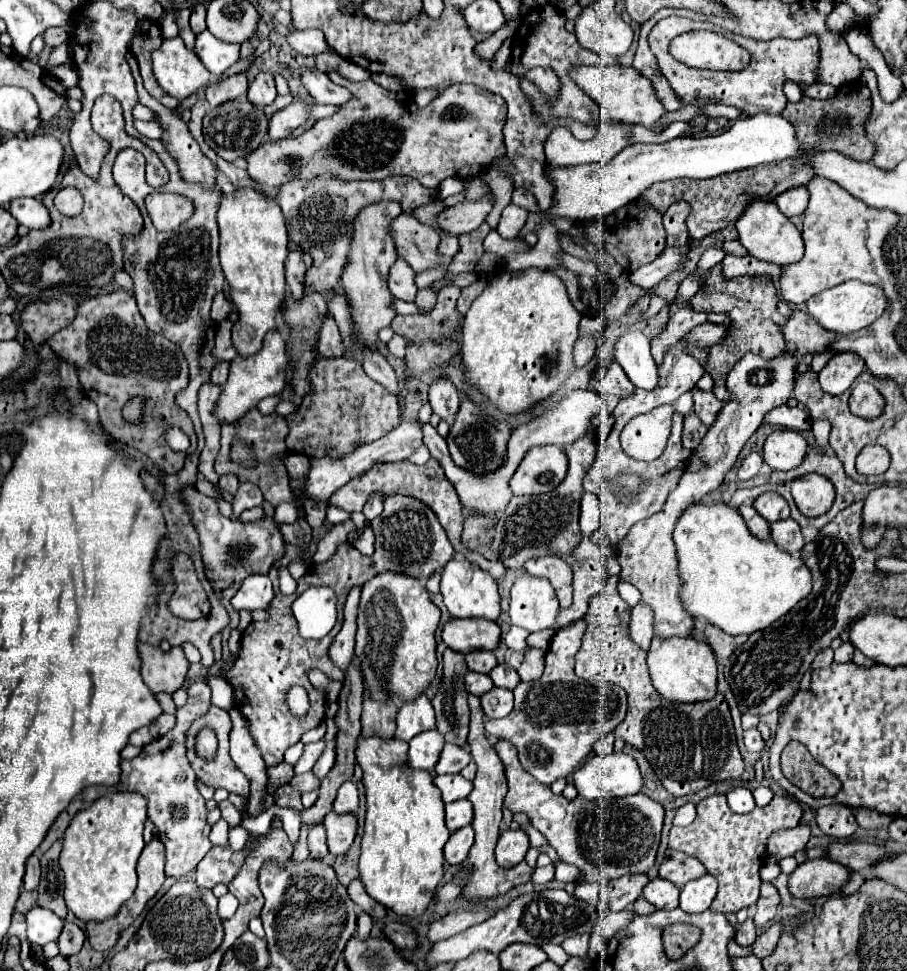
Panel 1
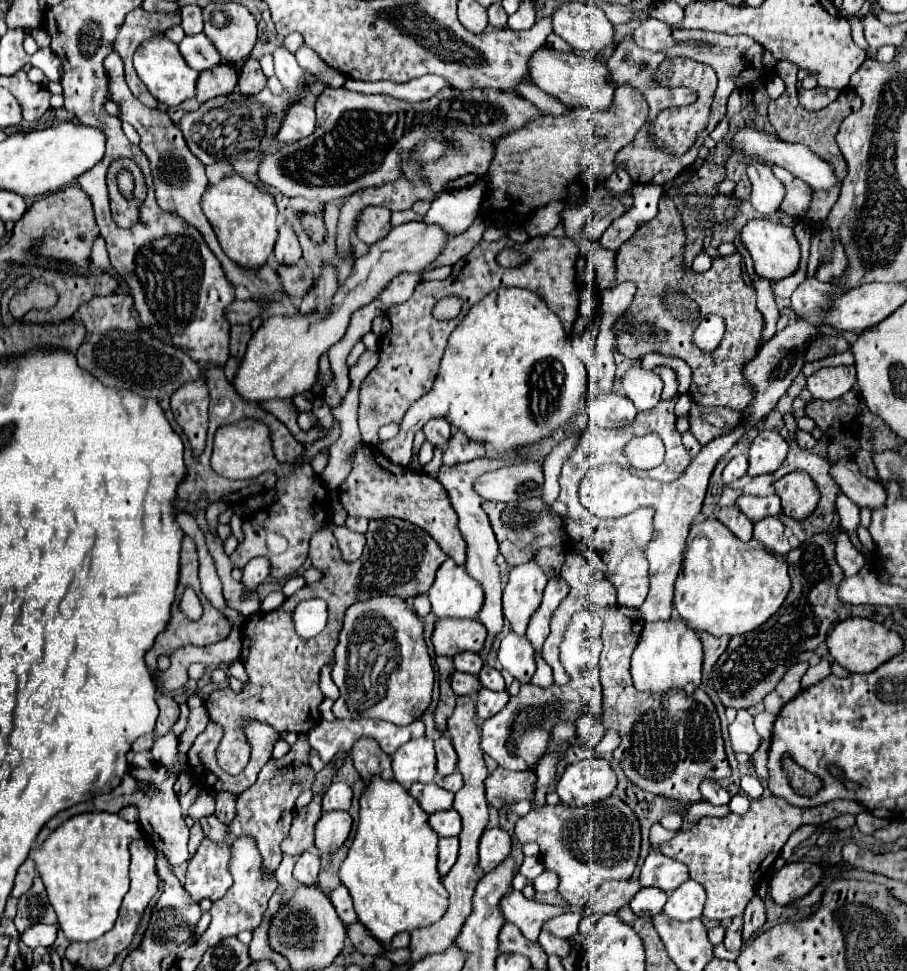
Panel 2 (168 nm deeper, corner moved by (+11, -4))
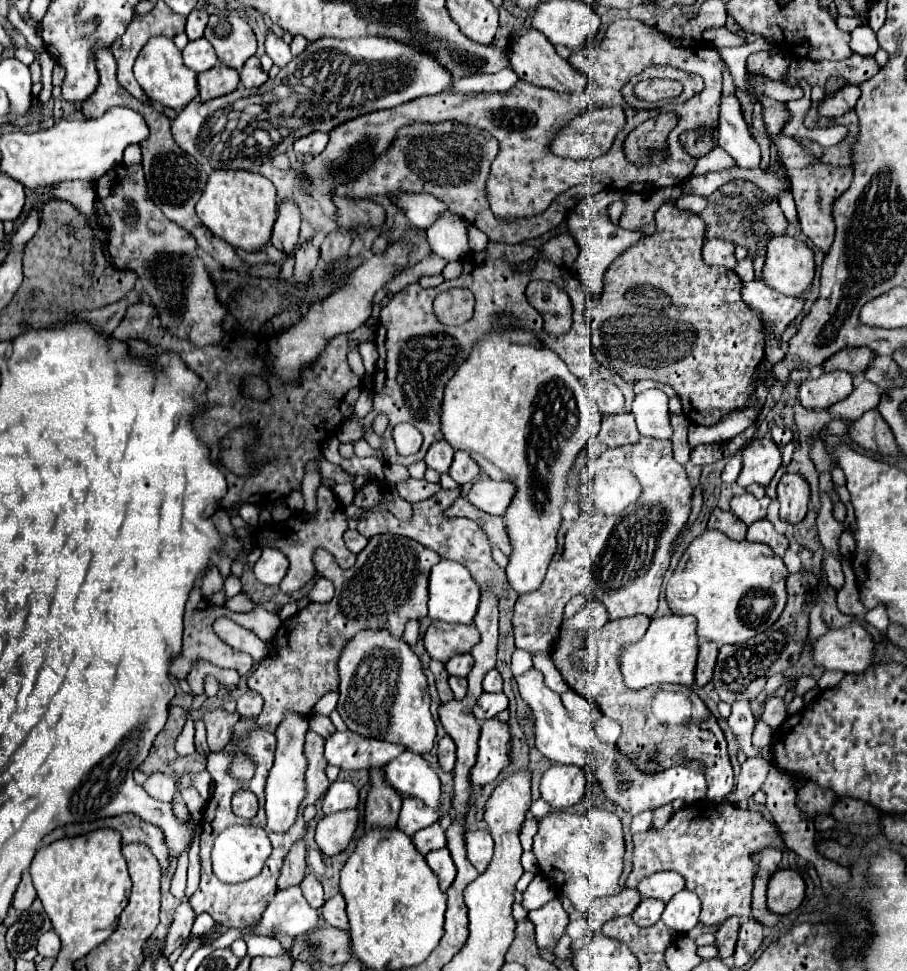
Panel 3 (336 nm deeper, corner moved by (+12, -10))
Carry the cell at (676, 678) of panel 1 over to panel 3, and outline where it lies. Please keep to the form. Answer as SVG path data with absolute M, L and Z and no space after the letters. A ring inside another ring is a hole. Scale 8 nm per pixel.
M663 616L663 618L653 618L645 636L633 644L627 646L623 656L621 656L621 672L625 678L625 684L633 690L651 686L651 684L683 684L683 686L693 686L695 684L695 664L697 664L697 654L699 654L699 638L695 632L695 618L693 616Z

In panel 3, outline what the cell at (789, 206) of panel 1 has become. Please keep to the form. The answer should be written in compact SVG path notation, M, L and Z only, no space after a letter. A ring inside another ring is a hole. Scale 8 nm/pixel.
M737 96L721 98L721 112L719 112L719 146L735 158L741 168L757 168L761 162L759 146L747 130L747 124L741 116Z

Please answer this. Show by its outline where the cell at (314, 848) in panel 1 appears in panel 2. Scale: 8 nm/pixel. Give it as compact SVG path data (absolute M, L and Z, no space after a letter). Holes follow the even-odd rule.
M304 852L294 866L294 878L304 886L318 884L318 870L320 870L320 856L314 852Z

